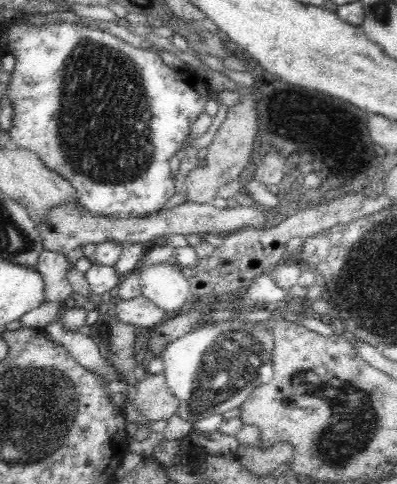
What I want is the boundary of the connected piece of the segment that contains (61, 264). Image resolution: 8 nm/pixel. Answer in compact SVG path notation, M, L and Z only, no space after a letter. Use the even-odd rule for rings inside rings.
M49 250L41 252L38 272L43 280L42 302L53 302L61 307L76 299L66 279L67 267L71 266L63 254L55 254Z

